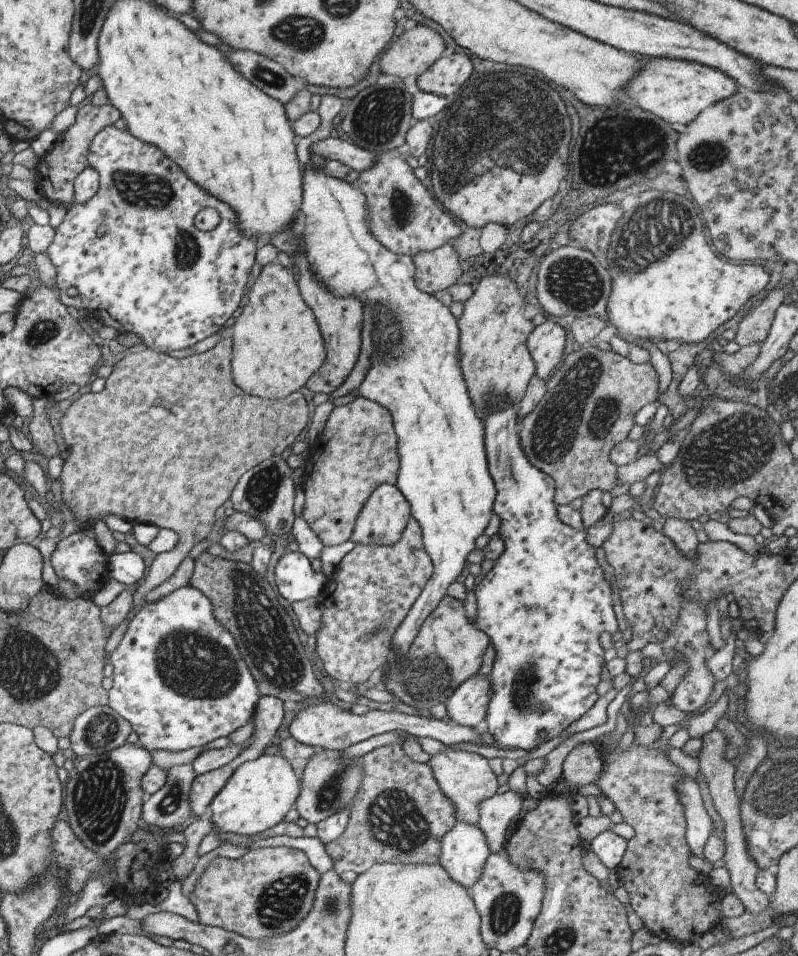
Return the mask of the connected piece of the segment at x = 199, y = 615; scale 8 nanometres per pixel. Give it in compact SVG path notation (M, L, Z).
M178 588L136 612L120 644L109 657L114 666L109 708L116 710L138 734L145 750L182 752L228 737L253 720L261 694L234 638L216 618L212 602L196 588Z

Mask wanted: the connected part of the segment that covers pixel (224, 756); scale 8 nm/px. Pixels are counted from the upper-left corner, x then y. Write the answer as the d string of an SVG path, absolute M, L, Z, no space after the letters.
M252 736L239 745L232 744L224 748L204 748L204 750L200 750L200 754L194 758L194 762L191 764L194 774L200 775L236 761L240 752L246 746L250 746L250 742L252 742Z

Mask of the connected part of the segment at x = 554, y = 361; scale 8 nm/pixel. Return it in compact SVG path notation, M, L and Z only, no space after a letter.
M557 318L546 320L534 328L528 338L527 348L536 364L536 372L542 380L547 380L552 370L560 364L566 344L566 331Z

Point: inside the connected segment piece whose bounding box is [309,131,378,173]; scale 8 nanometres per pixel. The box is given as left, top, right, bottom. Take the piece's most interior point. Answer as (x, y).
(336, 148)

